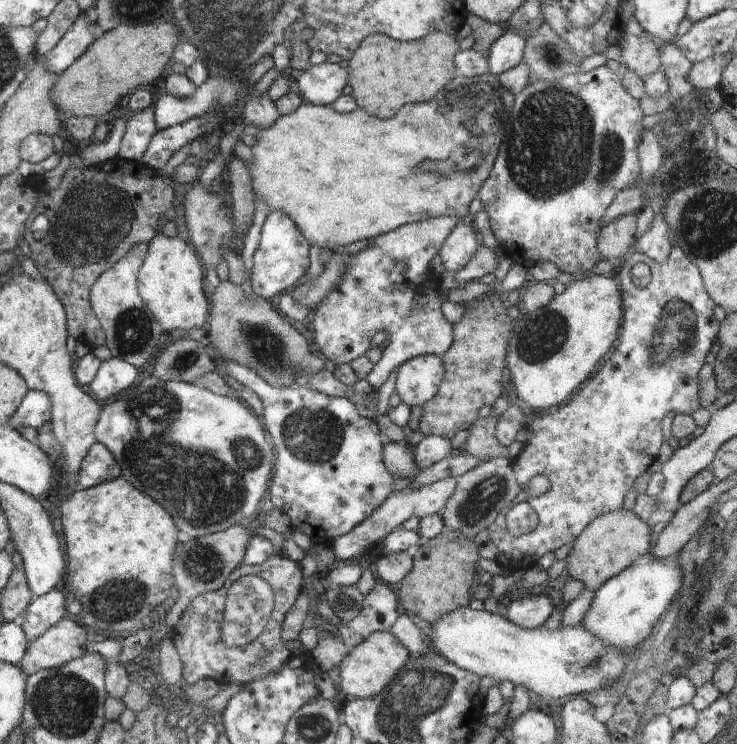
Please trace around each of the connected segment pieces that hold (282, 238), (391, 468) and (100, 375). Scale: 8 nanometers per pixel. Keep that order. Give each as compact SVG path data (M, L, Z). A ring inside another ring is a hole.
M270 212L262 226L260 242L254 252L251 281L256 296L273 301L296 284L309 269L309 248L310 244L285 213Z
M407 440L390 443L385 441L383 464L388 473L398 479L414 476L420 472L415 460L415 448Z
M110 358L101 362L96 377L89 386L100 400L106 400L122 392L138 379L140 379L140 370L128 362Z

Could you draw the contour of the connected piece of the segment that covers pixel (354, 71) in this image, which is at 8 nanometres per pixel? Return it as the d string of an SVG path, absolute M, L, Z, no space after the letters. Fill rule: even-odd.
M434 31L416 41L398 41L384 34L370 34L349 61L349 84L360 109L380 118L392 118L402 106L428 102L441 94L458 75L455 57L461 52L455 37Z

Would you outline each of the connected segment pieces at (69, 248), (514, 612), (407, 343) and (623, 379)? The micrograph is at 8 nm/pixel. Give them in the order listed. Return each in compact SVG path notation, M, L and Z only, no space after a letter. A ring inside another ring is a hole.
M119 157L82 168L71 164L62 178L62 183L39 199L32 216L28 218L24 249L62 302L62 307L67 310L68 331L72 338L88 346L90 350L105 345L104 330L89 302L92 286L100 274L115 266L135 245L149 244L157 236L161 228L158 224L161 215L168 220L175 218L176 210L172 202L174 186L171 179L162 172L154 172L140 165L140 161L126 161Z
M524 596L520 600L511 600L506 616L508 621L522 629L542 627L552 614L554 605L548 596Z
M431 217L430 219L404 224L394 231L382 234L354 256L349 256L349 264L343 282L338 289L328 294L327 298L318 306L314 320L314 341L320 347L320 353L334 365L346 365L356 358L365 356L371 348L372 340L377 333L385 331L390 337L390 347L382 354L382 359L373 365L373 370L366 380L376 390L387 381L389 374L396 366L401 366L408 360L419 355L435 355L442 357L452 345L453 326L442 315L438 290L424 290L418 292L424 282L431 278L429 268L432 258L439 253L458 224L464 222L460 217Z
M673 244L665 264L657 264L643 253L632 250L624 266L617 267L617 272L623 318L615 347L594 378L588 379L576 396L558 408L539 413L525 427L524 451L513 461L521 492L511 506L520 502L530 504L537 516L538 527L528 535L512 537L505 524L504 510L487 529L488 537L498 550L496 562L509 572L519 572L536 565L544 554L574 542L598 516L619 510L636 478L657 459L663 443L663 418L669 412L691 416L701 407L698 397L699 373L717 339L719 322L713 314L716 305L706 293L698 268ZM640 262L648 265L652 271L652 280L646 288L634 286L631 278L631 269ZM537 475L546 476L551 486L546 494L534 497L524 487Z

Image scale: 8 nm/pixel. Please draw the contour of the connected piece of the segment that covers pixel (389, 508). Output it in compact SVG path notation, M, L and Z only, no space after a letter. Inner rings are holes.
M447 477L412 493L400 491L390 495L367 520L356 526L350 533L336 538L329 545L336 556L336 561L364 556L364 552L369 545L383 542L388 537L388 534L392 533L393 529L401 527L408 520L410 514L414 514L420 519L427 515L440 514L447 504L448 498L452 497L456 484L456 478Z

